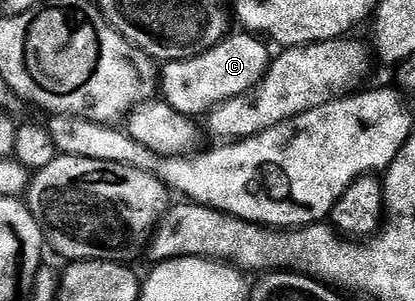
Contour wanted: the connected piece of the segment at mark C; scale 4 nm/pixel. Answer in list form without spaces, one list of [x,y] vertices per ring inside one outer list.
[[[228,34],[208,52],[202,52],[201,55],[188,60],[173,60],[164,63],[162,65],[162,99],[182,116],[196,118],[195,116],[199,115],[202,117],[215,105],[254,88],[262,80],[269,67],[269,55],[267,56],[266,48],[268,45],[258,35],[242,35]]]

